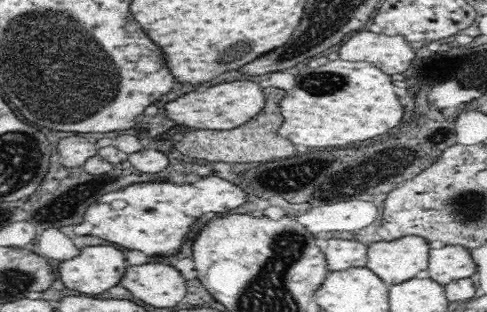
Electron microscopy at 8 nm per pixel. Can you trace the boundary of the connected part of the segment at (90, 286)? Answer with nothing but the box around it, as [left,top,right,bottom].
[55,245,128,295]

